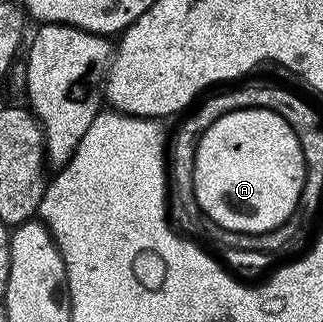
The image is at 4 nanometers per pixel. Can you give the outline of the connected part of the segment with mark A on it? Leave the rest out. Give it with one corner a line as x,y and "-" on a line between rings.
238,109
229,115
221,115
221,119
213,122
209,127
209,131
205,131
201,135
199,146
195,152
195,164
189,173
189,180
191,186
195,188
195,204
198,212
200,214
203,212
212,221
210,223
212,226
237,231
238,233
273,233
282,230
286,226
283,224
291,216
296,216
303,200
303,184
305,183
307,170
307,164
301,151
301,143
297,143
297,135
293,131
293,127
289,127
289,123
285,119
281,119
281,115
277,115
268,109

